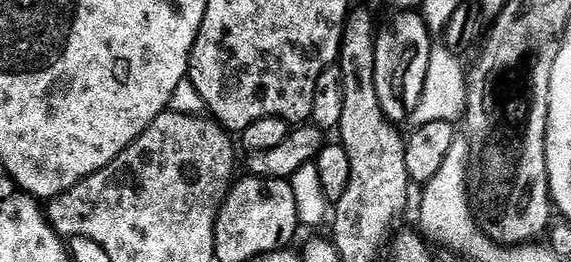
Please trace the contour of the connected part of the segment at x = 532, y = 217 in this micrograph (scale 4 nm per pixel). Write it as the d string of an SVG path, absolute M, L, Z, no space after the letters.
M523 47L513 49L519 51L519 59L503 69L495 69L495 75L489 81L489 95L495 109L495 123L487 141L475 149L475 143L469 143L471 170L467 180L473 204L473 214L478 226L494 240L504 245L528 244L536 240L536 235L545 231L551 212L551 196L549 180L545 173L545 149L537 151L537 145L531 143L529 131L545 131L549 120L549 78L551 71L537 71L537 63L541 59L541 47Z

